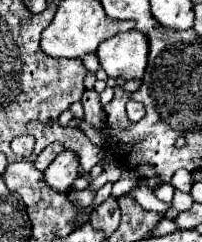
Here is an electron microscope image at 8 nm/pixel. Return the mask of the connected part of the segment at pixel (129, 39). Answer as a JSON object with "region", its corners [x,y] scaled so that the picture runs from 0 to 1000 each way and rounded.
{"region":[[[693,128],[584,136],[475,202],[495,277],[554,326],[703,326],[733,244],[733,161]]]}

